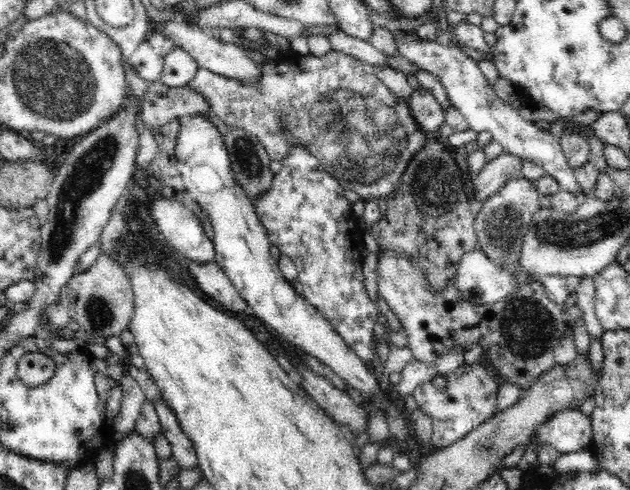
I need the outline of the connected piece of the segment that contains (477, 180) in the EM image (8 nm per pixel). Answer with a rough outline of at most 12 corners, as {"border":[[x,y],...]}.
{"border":[[507,151],[472,178],[473,200],[485,202],[523,177],[521,157]]}

